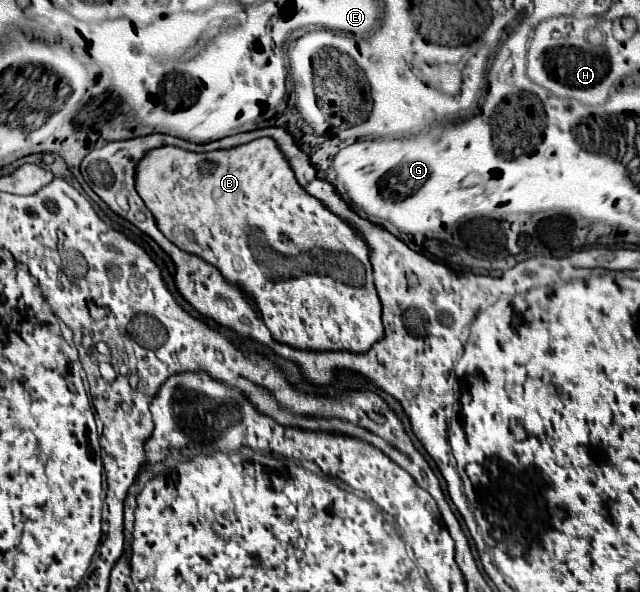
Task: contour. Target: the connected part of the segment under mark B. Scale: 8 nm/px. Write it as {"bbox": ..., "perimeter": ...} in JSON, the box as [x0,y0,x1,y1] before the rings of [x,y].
{"bbox":[136,138,382,352],"perimeter":[[[258,138],[248,142],[248,144],[234,146],[234,148],[228,148],[228,150],[216,150],[216,152],[188,152],[188,150],[182,150],[182,148],[176,148],[176,146],[154,148],[138,164],[136,190],[138,190],[140,198],[144,200],[144,204],[148,206],[148,210],[152,210],[160,232],[170,242],[174,242],[178,248],[182,248],[186,252],[192,252],[192,254],[198,254],[200,258],[206,258],[206,262],[218,266],[218,270],[222,270],[222,274],[226,274],[226,278],[230,278],[232,282],[238,282],[238,286],[246,286],[246,290],[250,290],[250,294],[254,294],[254,300],[258,302],[258,308],[262,310],[262,318],[264,318],[266,326],[270,328],[274,340],[286,342],[290,346],[298,346],[298,348],[304,348],[304,350],[352,350],[352,352],[362,352],[362,350],[370,350],[370,346],[374,342],[378,342],[378,338],[382,338],[382,320],[380,320],[382,306],[380,306],[378,294],[374,290],[372,266],[370,266],[370,260],[368,260],[370,250],[366,250],[366,244],[362,244],[362,238],[358,238],[350,230],[350,226],[346,226],[344,220],[338,220],[338,216],[330,214],[316,198],[310,196],[298,184],[286,156],[282,154],[282,150],[278,150],[278,146],[272,138]]]}

